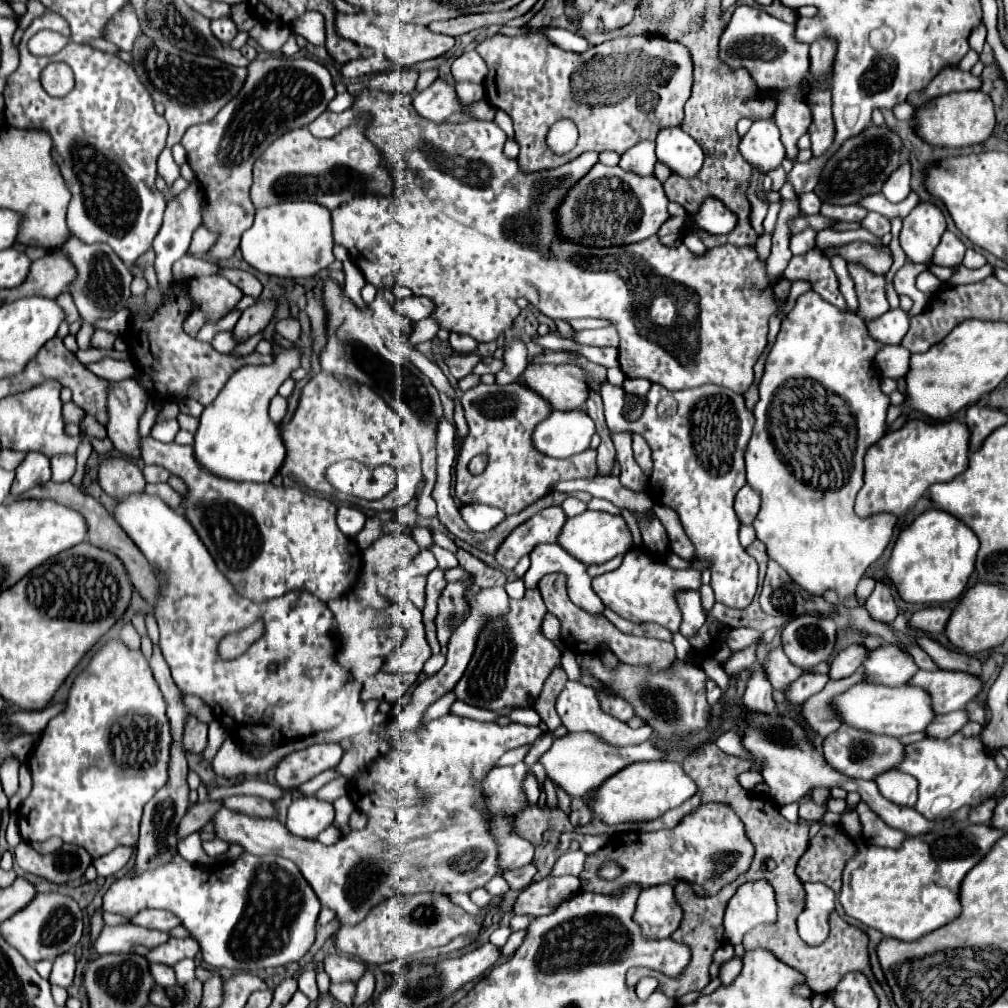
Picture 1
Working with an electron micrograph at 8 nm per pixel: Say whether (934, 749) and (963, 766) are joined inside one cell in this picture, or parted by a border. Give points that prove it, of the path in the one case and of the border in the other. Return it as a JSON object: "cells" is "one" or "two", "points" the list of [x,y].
{"cells":"one","points":[[949,761]]}

